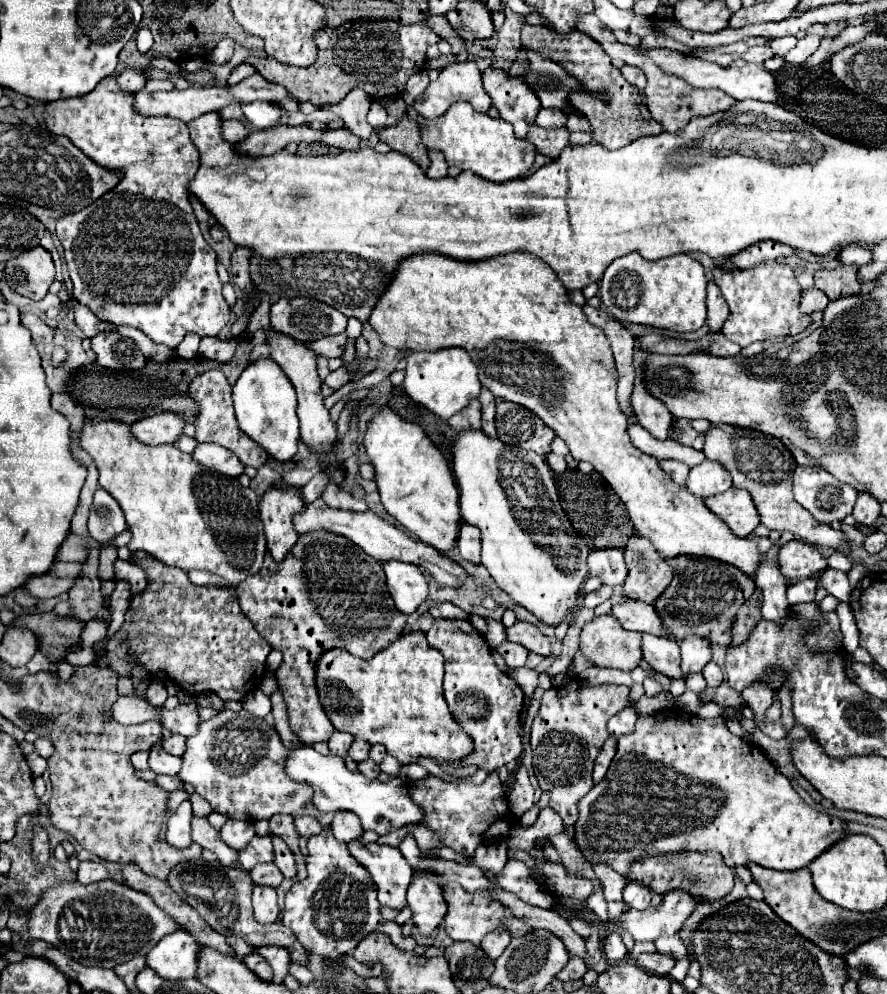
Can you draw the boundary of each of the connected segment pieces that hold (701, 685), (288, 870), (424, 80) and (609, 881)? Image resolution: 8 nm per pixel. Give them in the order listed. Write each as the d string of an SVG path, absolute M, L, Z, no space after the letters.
M694 672L692 676L688 676L685 679L685 685L688 690L692 690L692 692L702 692L704 688L706 688L706 680L704 680L704 676L702 676L702 672Z
M278 836L272 838L272 842L274 842L274 864L280 868L280 872L284 874L284 878L294 880L296 878L294 854L288 850L288 846L284 844L284 840L280 840Z
M424 70L424 72L418 72L416 76L412 76L412 78L408 80L406 90L404 90L404 94L402 94L402 100L406 102L406 106L412 106L412 104L414 104L414 100L426 90L428 82L430 82L430 80L428 80L426 70Z
M604 863L593 865L596 872L596 878L600 880L600 884L604 886L604 896L608 900L620 900L622 902L622 890L624 890L624 876L620 876L618 872L614 872L610 866Z

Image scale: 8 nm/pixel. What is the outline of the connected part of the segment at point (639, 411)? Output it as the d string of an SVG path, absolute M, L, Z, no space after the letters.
M634 350L634 366L636 366L636 384L634 384L634 394L632 394L632 408L634 414L638 416L638 422L642 428L646 428L656 440L666 440L668 438L668 430L672 426L672 422L676 420L670 410L666 408L664 402L656 400L654 396L650 396L644 388L642 382L642 362L644 356L648 356L650 352L644 350Z

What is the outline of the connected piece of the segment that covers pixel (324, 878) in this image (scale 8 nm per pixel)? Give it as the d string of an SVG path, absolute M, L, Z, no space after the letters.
M322 830L308 838L308 878L296 882L286 894L286 908L282 924L294 932L298 942L306 952L338 960L358 946L366 934L378 932L392 940L392 944L404 952L414 952L414 938L404 938L396 922L384 922L378 912L376 886L370 884L368 872L358 864L358 860L348 852L344 842L338 842L330 830Z

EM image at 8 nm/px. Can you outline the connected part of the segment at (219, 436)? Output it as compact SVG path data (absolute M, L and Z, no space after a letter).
M220 370L204 372L202 376L192 380L190 394L196 400L196 404L200 406L200 414L196 418L196 440L198 442L220 444L220 446L228 448L230 452L234 452L244 466L260 468L260 466L264 466L268 462L268 454L264 454L264 448L258 448L256 442L252 442L248 436L244 436L244 432L240 432L240 428L236 424L236 418L234 418L230 390L232 388L230 388L226 376Z

